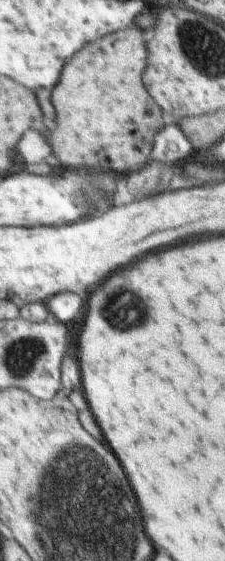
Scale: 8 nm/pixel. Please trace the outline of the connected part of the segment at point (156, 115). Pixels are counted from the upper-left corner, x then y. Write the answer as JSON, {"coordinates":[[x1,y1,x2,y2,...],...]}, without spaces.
{"coordinates":[[132,26,123,31,106,35,99,41,90,41,79,50,63,70,62,80,53,89,56,106,56,128,47,133,52,142,52,154,68,170,100,170,106,172,130,172,143,168,153,158,156,137,165,127,169,117,156,102,143,81,147,68,147,45,142,31]]}

